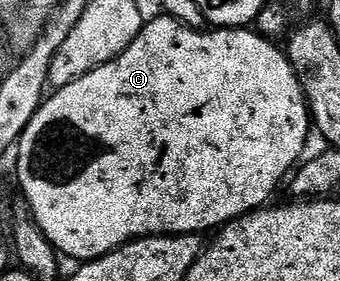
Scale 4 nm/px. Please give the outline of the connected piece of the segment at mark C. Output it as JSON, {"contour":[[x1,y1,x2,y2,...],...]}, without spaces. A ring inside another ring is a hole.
{"contour":[[167,16,159,17,153,22,152,19,145,21,136,39,117,58,59,87,53,98,52,95,45,97,38,112,25,128,24,135,18,139,20,155,16,158,16,178,20,181,19,193,30,204,36,227,65,259,80,258,81,263,86,263,93,258,101,258,103,254,112,253,134,238,150,238,154,234,203,235,204,230,223,228,235,218,241,218,243,214,250,214,271,203,272,193,279,188,280,181,284,177,285,181,305,157,308,129,311,131,314,123,296,70,290,64,287,53,281,47,279,50,273,39,264,37,252,28,212,28,205,32,191,30]]}

